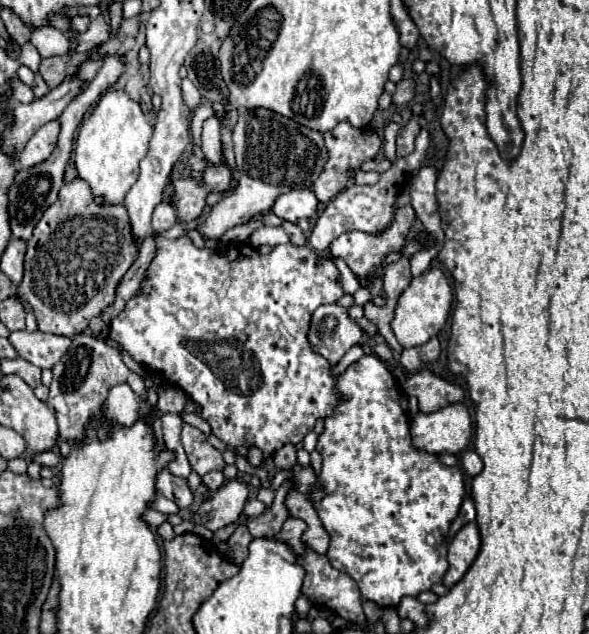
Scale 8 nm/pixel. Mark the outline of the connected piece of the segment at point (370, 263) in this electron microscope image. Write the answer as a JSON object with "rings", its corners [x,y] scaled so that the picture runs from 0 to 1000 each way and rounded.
{"rings":[[[689,322],[689,325],[683,325],[683,328],[672,331],[669,350],[666,350],[649,369],[587,366],[587,369],[581,369],[577,375],[570,375],[570,379],[560,385],[560,397],[564,397],[567,407],[581,407],[608,438],[625,435],[625,429],[628,429],[632,423],[638,423],[635,432],[645,435],[645,432],[649,432],[649,410],[652,410],[652,404],[662,401],[662,397],[683,397],[683,394],[686,394],[686,382],[689,382],[689,375],[693,375],[693,366],[696,366],[696,356],[699,356],[703,347],[706,347],[706,334],[699,331],[696,322]]]}

